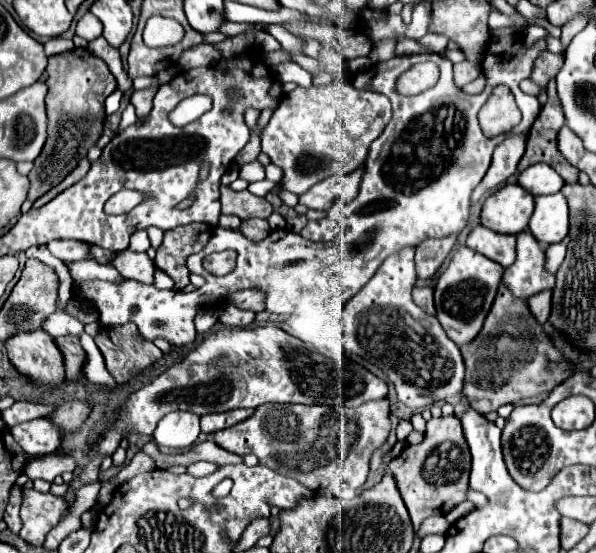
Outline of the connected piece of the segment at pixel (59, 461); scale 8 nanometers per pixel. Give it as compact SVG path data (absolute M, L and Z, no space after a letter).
M56 455L56 457L44 457L40 461L32 461L26 467L26 475L30 479L44 479L48 483L54 481L54 477L62 475L64 471L74 471L76 463L70 455Z

